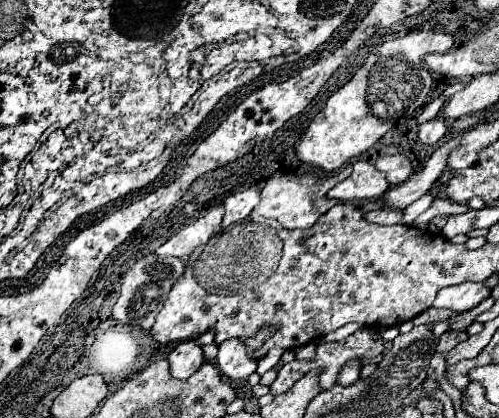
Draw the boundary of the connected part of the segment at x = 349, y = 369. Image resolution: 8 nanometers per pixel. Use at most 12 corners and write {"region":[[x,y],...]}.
{"region":[[383,355],[368,361],[355,359],[341,369],[337,383],[342,386],[354,384],[364,365],[379,363]]}

